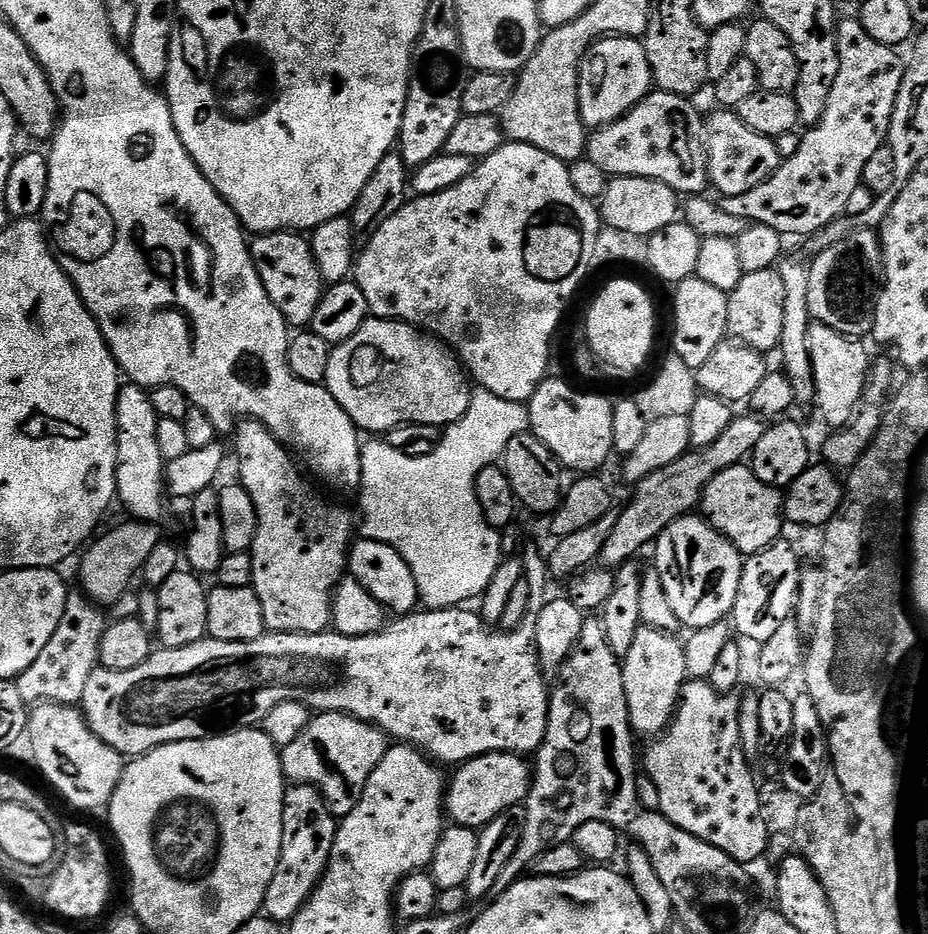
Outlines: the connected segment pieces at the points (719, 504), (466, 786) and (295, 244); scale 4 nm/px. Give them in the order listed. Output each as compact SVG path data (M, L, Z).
M737 466L722 470L709 482L702 501L703 519L735 546L741 554L753 554L781 539L780 527L785 527L784 496L781 489L771 488L757 478L751 467Z
M487 752L484 756L476 756L472 760L466 760L455 769L456 772L450 776L450 783L446 788L444 797L444 810L447 819L452 824L463 828L485 828L490 821L498 818L506 810L523 805L528 798L528 791L532 788L533 769L530 767L523 755L514 752Z
M266 232L257 235L250 247L258 278L262 278L262 286L266 294L270 294L274 306L278 306L282 318L293 329L307 329L326 291L326 285L320 279L320 271L312 257L311 243L303 235L294 232Z

